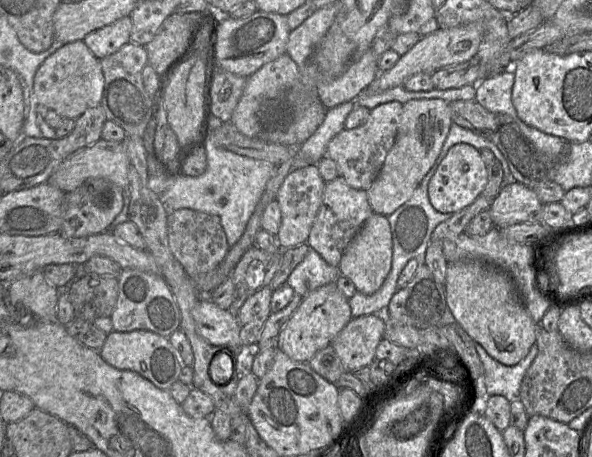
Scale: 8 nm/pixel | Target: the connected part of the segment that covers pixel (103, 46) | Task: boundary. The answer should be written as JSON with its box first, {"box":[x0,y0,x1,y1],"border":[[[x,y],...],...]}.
{"box":[83,16,132,60],"border":[[[128,16],[91,32],[83,41],[94,56],[101,60],[116,53],[122,46],[130,43],[131,31],[132,20]]]}

